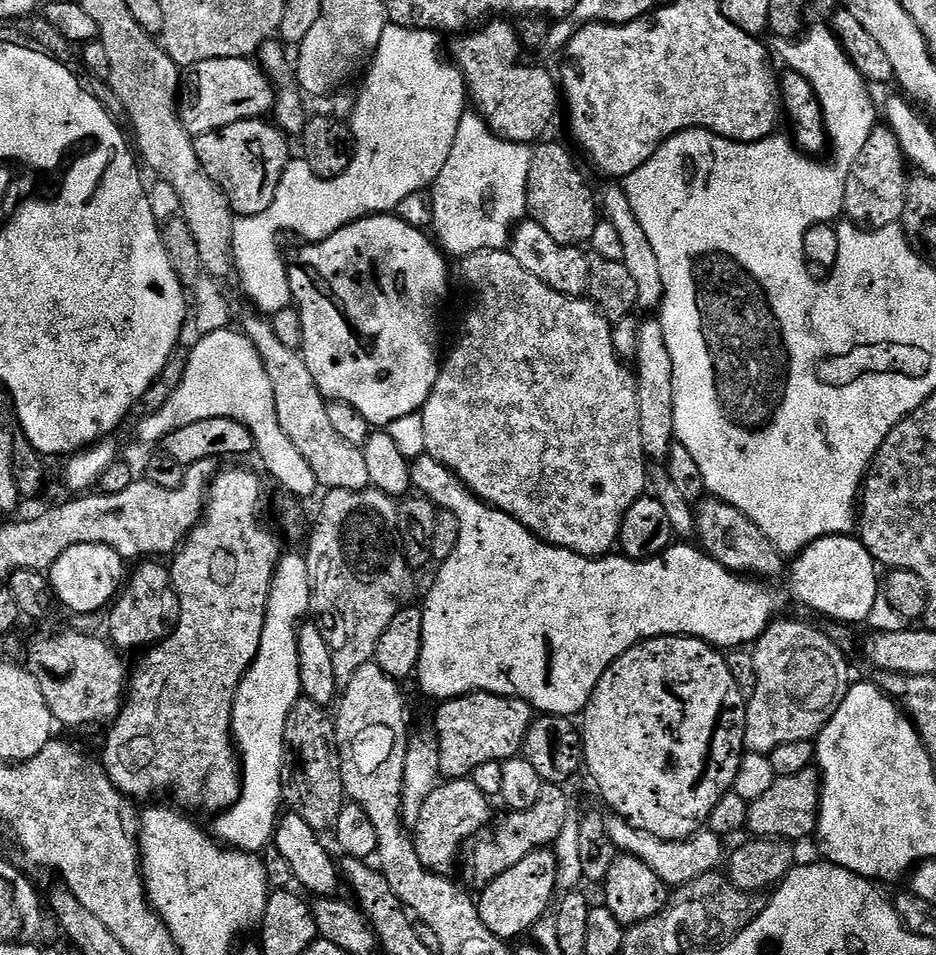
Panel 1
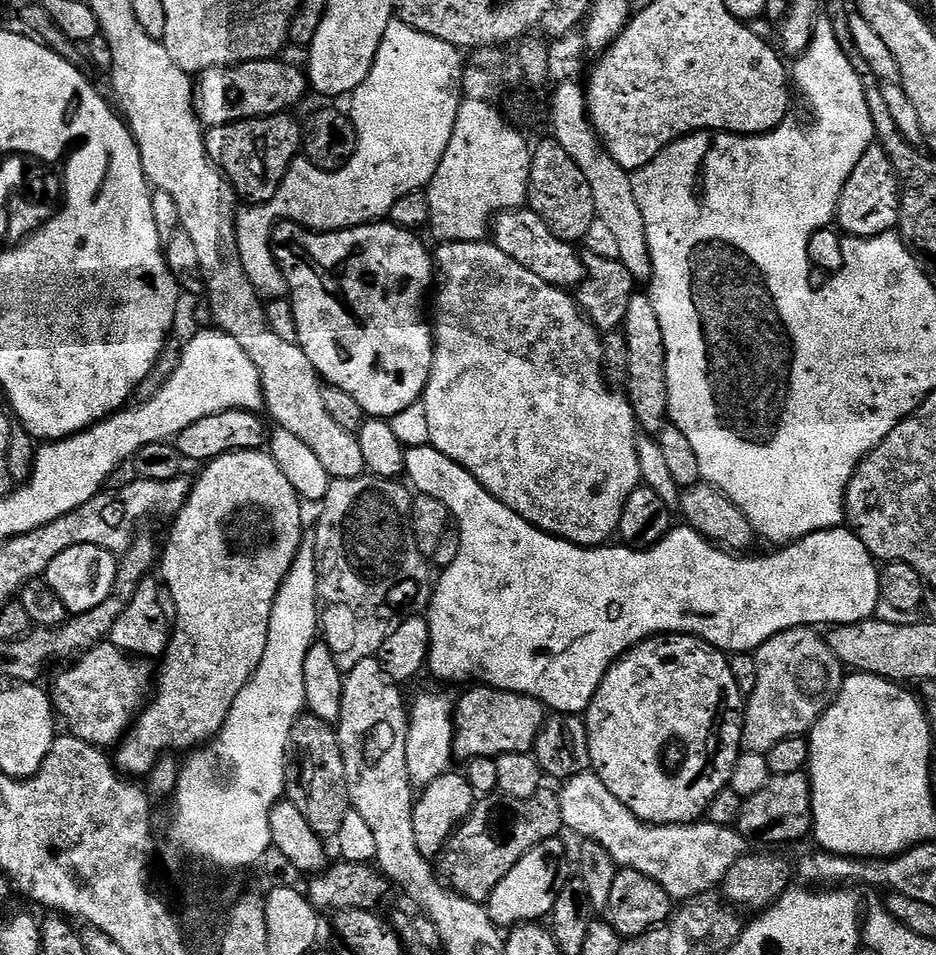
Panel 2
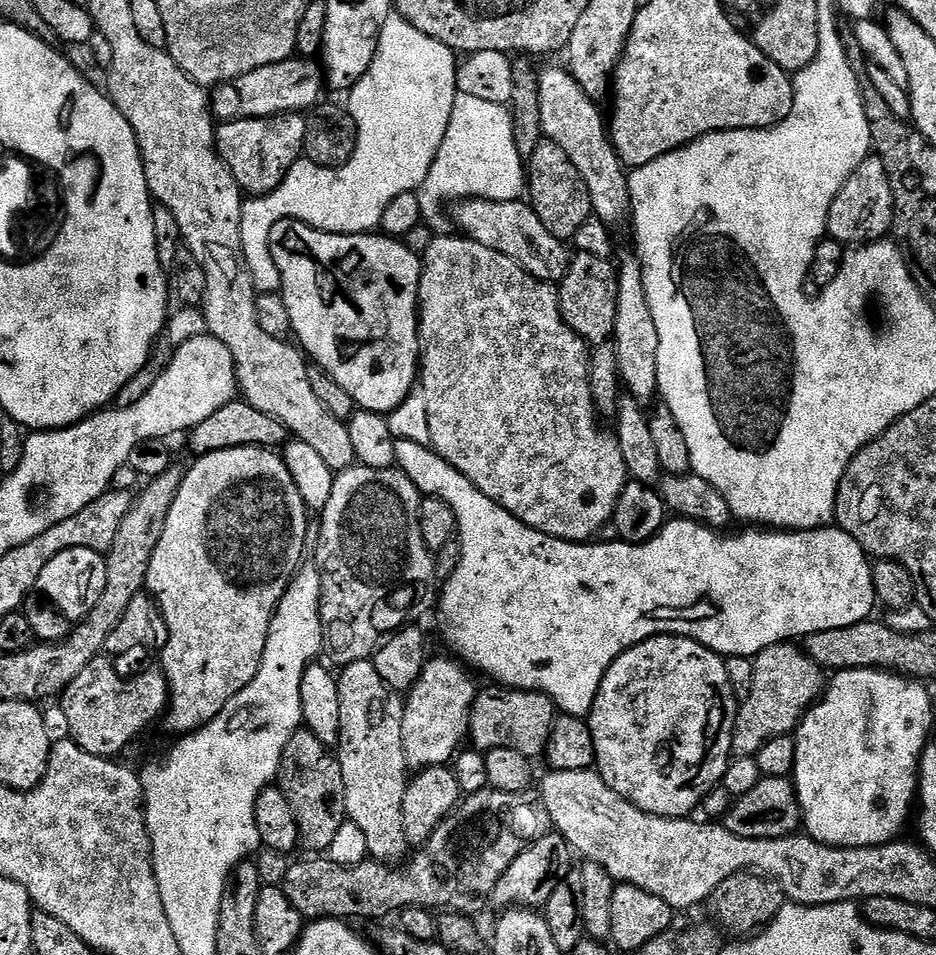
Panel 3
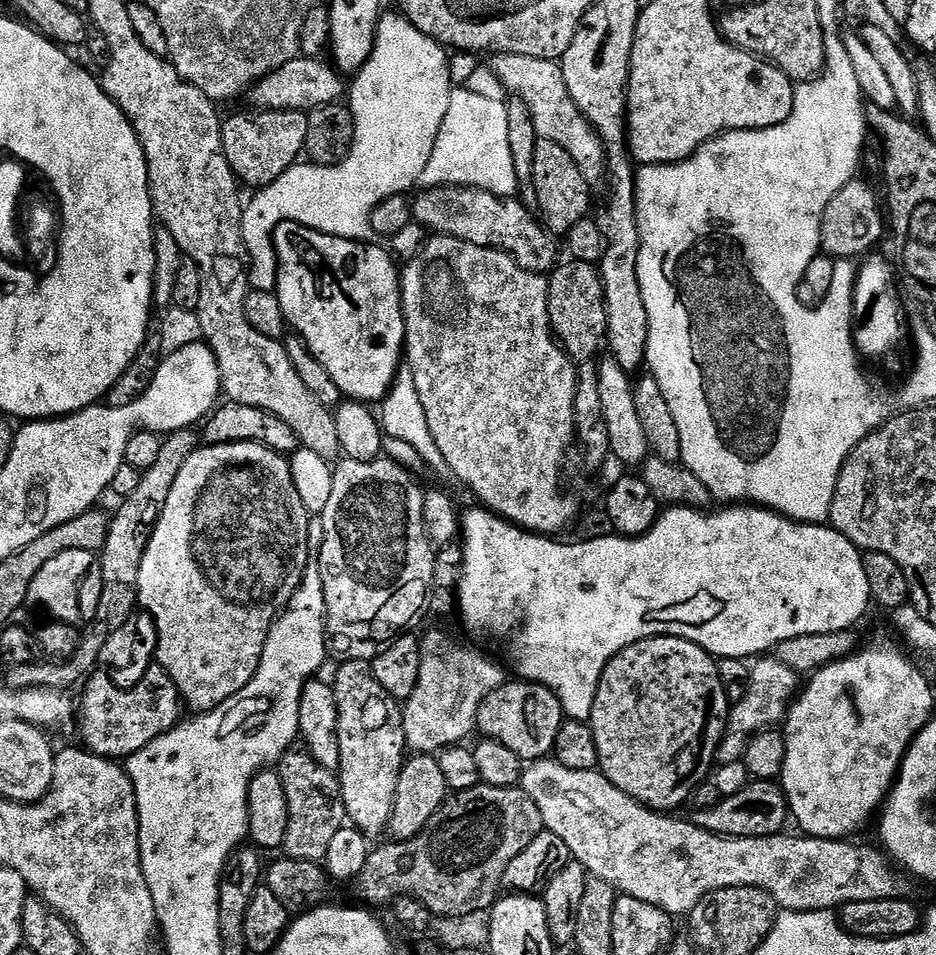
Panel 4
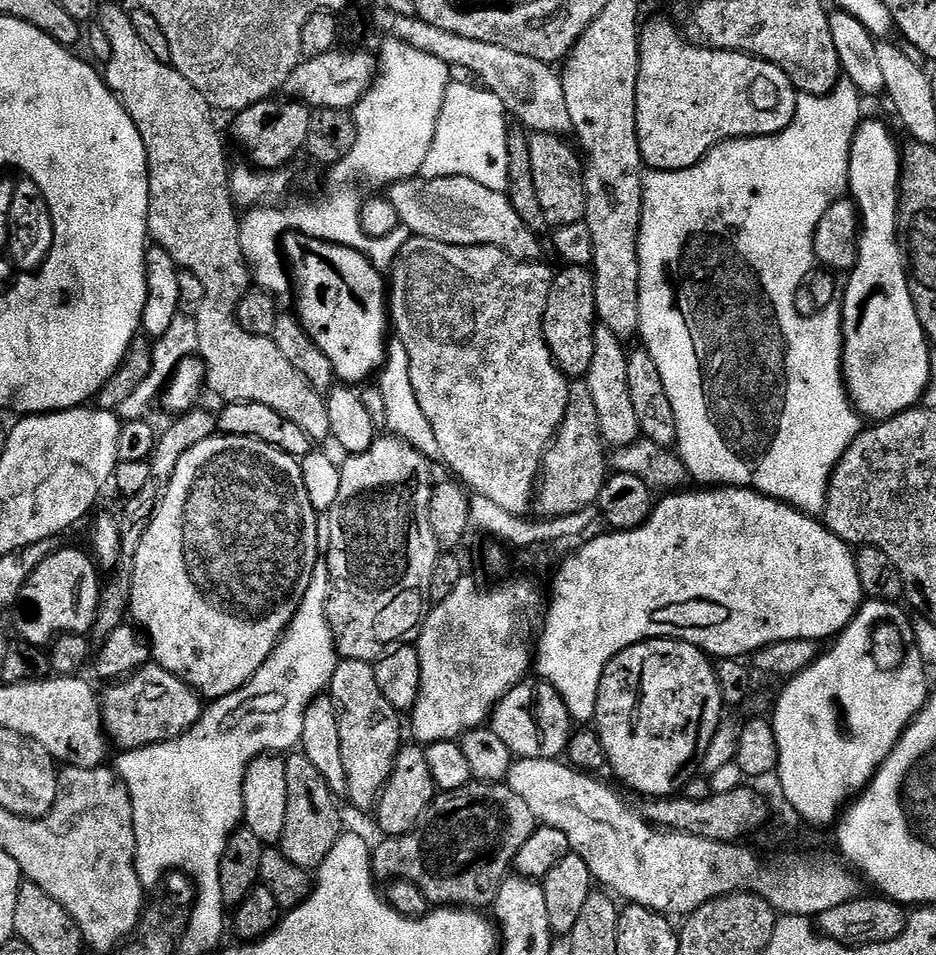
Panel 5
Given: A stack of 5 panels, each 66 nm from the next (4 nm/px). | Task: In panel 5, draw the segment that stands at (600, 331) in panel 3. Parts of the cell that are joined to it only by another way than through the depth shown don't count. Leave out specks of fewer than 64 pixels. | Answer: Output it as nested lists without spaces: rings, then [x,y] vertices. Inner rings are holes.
[[[587,267],[561,268],[561,272],[557,271],[550,281],[542,335],[561,372],[569,378],[584,378],[590,370],[588,357],[596,345],[595,332],[598,327],[595,278]]]

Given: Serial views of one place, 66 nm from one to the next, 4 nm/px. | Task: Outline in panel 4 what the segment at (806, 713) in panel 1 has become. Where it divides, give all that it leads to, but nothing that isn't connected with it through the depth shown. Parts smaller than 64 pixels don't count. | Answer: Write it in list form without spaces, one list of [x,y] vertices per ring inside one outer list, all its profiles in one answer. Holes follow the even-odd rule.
[[[764,656],[751,665],[751,682],[742,702],[729,709],[724,736],[720,740],[717,761],[723,765],[741,761],[753,736],[777,727],[786,717],[800,685],[799,675],[774,656]]]

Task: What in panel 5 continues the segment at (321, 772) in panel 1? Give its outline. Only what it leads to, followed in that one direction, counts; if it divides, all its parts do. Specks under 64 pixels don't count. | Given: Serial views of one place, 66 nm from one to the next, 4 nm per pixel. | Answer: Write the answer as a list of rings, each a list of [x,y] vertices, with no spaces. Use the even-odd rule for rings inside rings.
[[[296,750],[285,759],[286,766],[286,828],[282,830],[279,849],[294,866],[309,870],[319,869],[320,863],[334,850],[334,842],[342,834],[340,808],[336,805],[337,793],[326,786],[326,778],[318,774],[310,758]]]

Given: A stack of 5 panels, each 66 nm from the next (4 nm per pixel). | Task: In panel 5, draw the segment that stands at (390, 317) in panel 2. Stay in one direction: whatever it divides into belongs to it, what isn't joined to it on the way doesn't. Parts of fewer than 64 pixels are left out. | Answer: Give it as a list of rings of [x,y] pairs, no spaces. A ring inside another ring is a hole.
[[[301,232],[284,235],[282,255],[290,269],[291,283],[296,283],[295,315],[314,338],[318,350],[326,354],[330,366],[334,366],[337,381],[360,386],[367,376],[375,377],[385,362],[384,335],[390,332],[382,272],[358,249],[315,240]]]

